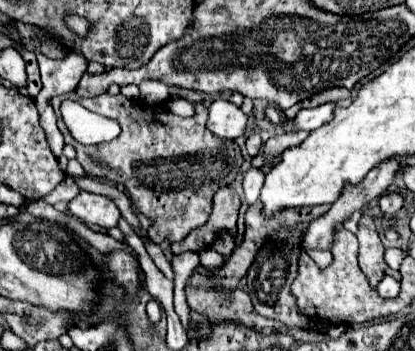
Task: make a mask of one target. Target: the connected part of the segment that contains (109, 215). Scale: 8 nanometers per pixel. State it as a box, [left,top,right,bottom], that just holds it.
[68,191,120,229]

